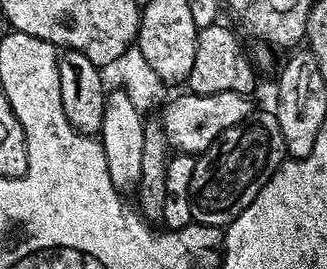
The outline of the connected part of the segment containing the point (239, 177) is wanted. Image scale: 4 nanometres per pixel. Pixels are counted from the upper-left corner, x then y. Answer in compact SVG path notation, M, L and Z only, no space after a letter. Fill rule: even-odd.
M254 111L248 119L228 127L228 131L219 135L204 152L197 154L190 187L193 220L200 225L219 227L229 225L232 219L240 215L240 211L244 211L244 207L248 207L248 203L252 203L252 199L256 199L256 195L260 195L264 183L272 179L272 175L281 167L283 161L287 160L287 157L284 135L280 135L280 123L274 117L273 112Z

